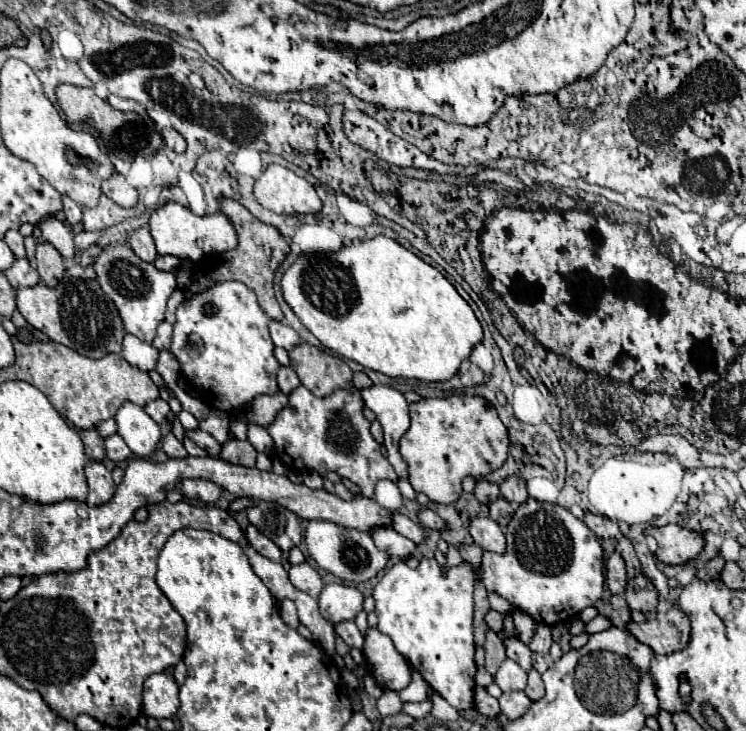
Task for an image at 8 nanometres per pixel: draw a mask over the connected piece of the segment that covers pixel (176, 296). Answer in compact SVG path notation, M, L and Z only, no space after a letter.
M176 289L172 295L170 295L170 301L168 301L168 309L166 309L166 321L174 324L174 313L176 313L176 307L184 301L184 293L182 289Z

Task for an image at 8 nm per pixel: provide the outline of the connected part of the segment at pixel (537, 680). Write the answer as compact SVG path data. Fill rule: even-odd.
M532 669L532 671L528 673L528 685L526 685L524 693L526 693L532 701L538 701L538 699L544 697L544 683L542 683L542 677L540 677L540 673L538 673L536 669Z

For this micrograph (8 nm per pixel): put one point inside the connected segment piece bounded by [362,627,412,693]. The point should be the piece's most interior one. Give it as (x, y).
(390, 669)

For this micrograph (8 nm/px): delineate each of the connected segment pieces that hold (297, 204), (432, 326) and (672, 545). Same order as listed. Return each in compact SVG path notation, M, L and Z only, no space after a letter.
M270 165L256 179L254 197L262 207L280 215L314 215L322 209L314 185L282 165Z
M384 235L336 253L300 255L282 277L282 295L324 347L388 377L448 381L482 341L480 321L452 283Z
M668 523L664 527L648 527L644 535L652 535L658 543L656 559L666 565L682 565L696 559L704 551L704 533L686 529L678 523Z

